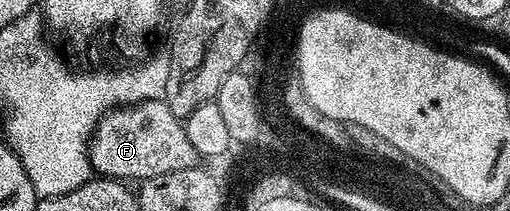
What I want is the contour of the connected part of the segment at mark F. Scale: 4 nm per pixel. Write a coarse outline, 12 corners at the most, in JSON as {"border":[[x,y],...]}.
{"border":[[161,99],[103,114],[88,145],[99,177],[197,168]]}

